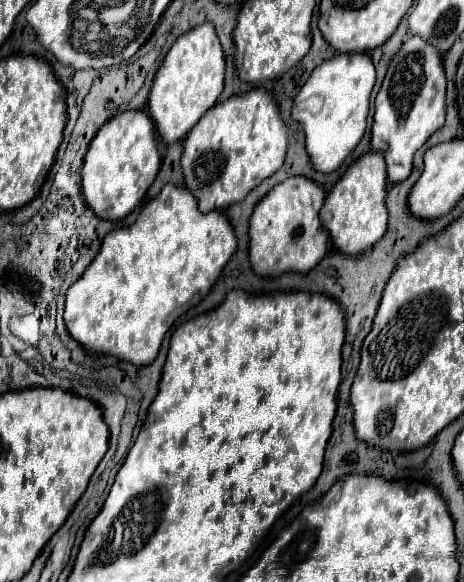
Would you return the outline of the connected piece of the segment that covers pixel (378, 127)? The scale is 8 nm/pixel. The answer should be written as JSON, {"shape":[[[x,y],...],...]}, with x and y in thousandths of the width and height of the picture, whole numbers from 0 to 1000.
{"shape":[[[886,62],[847,96],[825,148],[808,168],[808,199],[800,223],[804,261],[825,258],[834,275],[834,306],[843,316],[869,313],[890,289],[890,265],[959,210],[959,120],[950,93],[907,62]]]}

